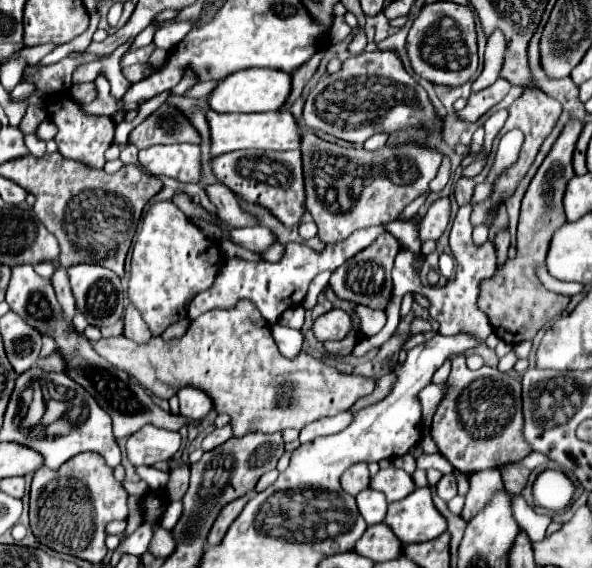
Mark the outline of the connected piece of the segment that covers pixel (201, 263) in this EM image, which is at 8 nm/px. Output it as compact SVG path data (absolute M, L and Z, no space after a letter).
M160 201L146 209L132 249L128 295L152 335L162 335L166 327L186 317L184 303L214 283L222 263L218 243L206 239L172 201Z

